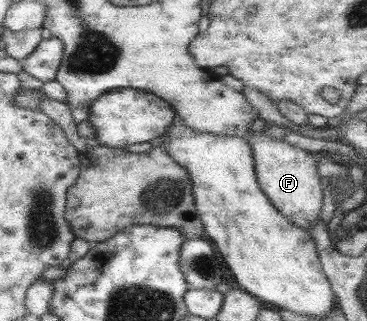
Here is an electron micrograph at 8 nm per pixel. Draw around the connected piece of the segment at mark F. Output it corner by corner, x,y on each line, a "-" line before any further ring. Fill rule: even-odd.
262,132
246,136
251,144
253,167
259,189
271,202
271,206
285,219
309,233
316,222
323,199
321,177
316,172
316,161
309,152
289,145
286,141
267,137

